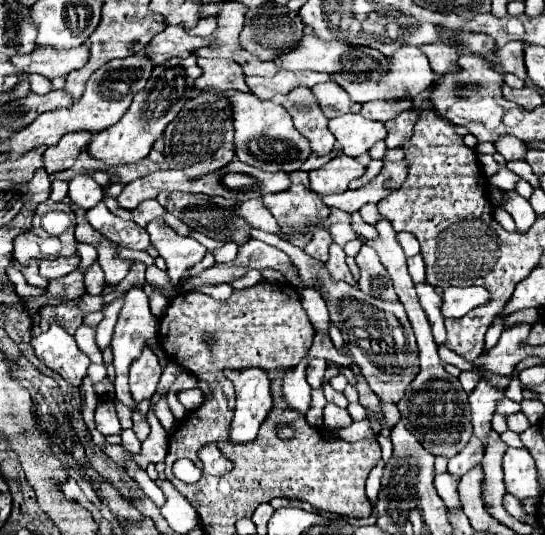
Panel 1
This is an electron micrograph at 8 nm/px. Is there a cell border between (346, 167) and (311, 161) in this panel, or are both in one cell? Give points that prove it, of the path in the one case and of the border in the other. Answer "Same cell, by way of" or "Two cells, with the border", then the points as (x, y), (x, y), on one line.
Two cells, with the border (309, 173), (312, 170), (321, 168), (323, 165), (326, 165), (333, 157), (336, 157), (338, 154), (341, 153)

